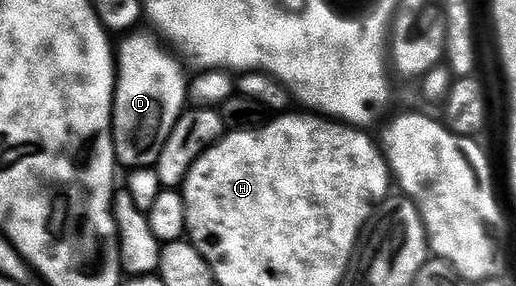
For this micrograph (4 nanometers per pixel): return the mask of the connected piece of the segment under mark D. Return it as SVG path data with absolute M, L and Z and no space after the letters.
M132 33L116 51L116 78L113 103L115 162L125 170L154 167L160 153L188 105L189 82L183 64L168 55L150 37Z

